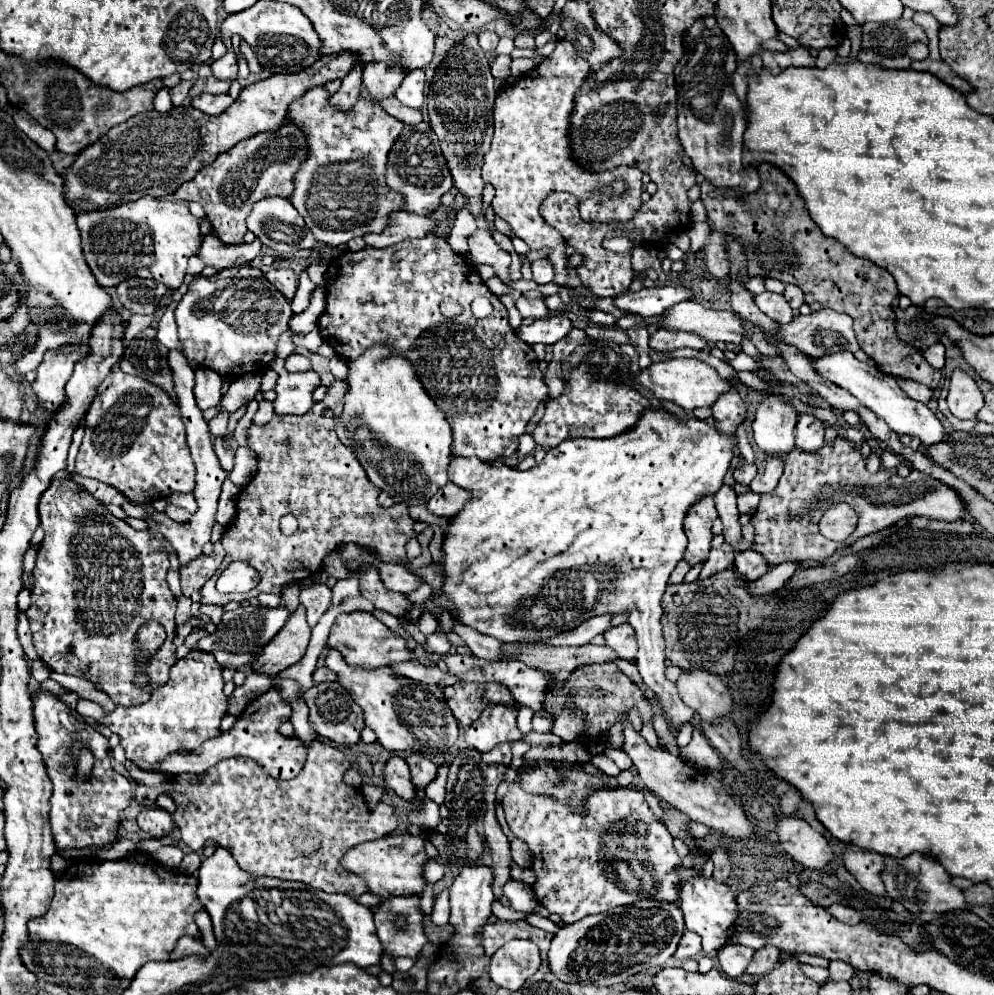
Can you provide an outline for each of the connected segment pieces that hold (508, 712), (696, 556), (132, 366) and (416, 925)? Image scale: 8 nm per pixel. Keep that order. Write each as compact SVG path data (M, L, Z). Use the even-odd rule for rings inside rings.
M488 705L484 713L464 731L464 739L470 747L478 749L480 753L490 751L502 741L516 741L520 737L516 717L518 705Z
M704 497L698 501L684 519L684 531L688 535L688 547L684 551L684 561L688 565L698 565L708 559L712 543L712 523L718 517L714 497Z
M148 327L142 333L138 333L124 349L120 369L124 373L140 375L152 381L154 385L160 385L170 397L174 397L172 377L166 357L168 357L168 349L156 341L156 329Z
M420 895L410 897L392 897L386 899L374 911L376 933L384 947L384 953L390 957L410 957L418 959L428 935L424 931L424 913L420 909ZM398 919L404 919L406 925L398 927Z

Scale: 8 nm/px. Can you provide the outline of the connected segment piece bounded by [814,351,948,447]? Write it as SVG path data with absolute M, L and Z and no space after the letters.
M848 351L830 353L828 357L816 359L814 369L818 369L818 373L822 377L828 377L828 381L834 381L838 387L850 391L862 405L866 405L880 419L884 419L894 433L916 437L926 447L942 443L942 441L948 439L948 433L944 431L944 423L938 419L938 415L934 411L930 411L924 403L906 397L904 391L898 387L894 377L884 375L876 367L870 367L870 365L858 361L852 353L848 353Z

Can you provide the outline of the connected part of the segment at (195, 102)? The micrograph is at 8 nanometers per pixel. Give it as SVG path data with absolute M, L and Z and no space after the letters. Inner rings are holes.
M202 93L196 95L192 99L192 107L200 109L206 115L220 115L222 111L226 111L230 105L234 103L234 99L230 95L210 95L210 93Z

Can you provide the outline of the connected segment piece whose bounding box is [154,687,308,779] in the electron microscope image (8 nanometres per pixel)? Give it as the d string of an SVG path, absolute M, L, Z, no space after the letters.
M272 687L248 703L248 707L242 711L242 715L238 717L238 721L234 723L234 727L228 733L208 739L192 755L174 753L174 757L168 757L168 761L164 761L164 765L156 765L154 771L164 771L164 773L172 773L172 775L180 775L180 773L202 775L218 761L224 761L230 757L246 757L246 759L256 761L274 779L292 779L302 771L308 747L298 737L286 737L278 731L282 723L290 721L290 715L292 715L292 705L286 699L282 699L280 689Z

